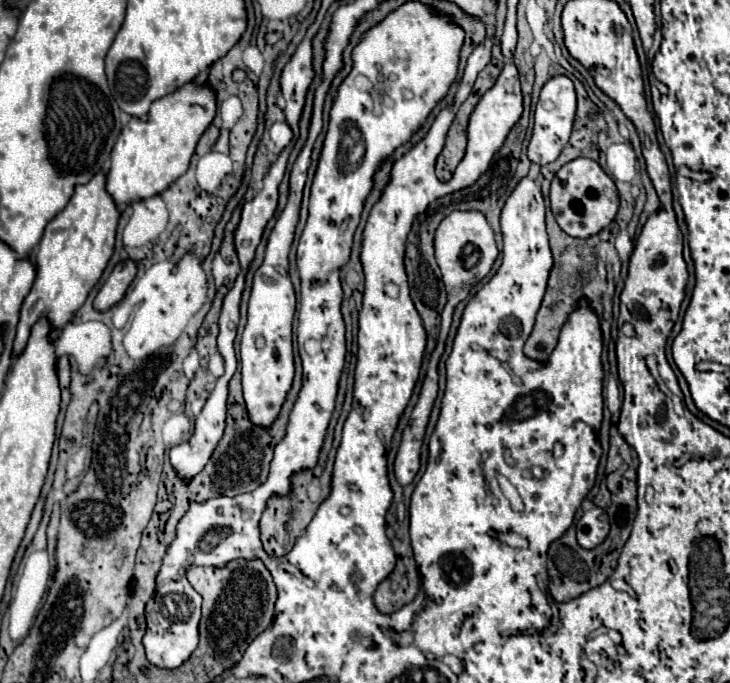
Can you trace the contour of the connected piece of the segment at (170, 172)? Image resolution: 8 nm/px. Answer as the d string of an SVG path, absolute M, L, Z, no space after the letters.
M188 82L176 92L154 100L148 120L132 118L130 124L122 128L114 144L110 170L106 174L106 192L112 196L114 204L120 206L152 198L162 194L174 180L178 180L188 170L194 148L202 132L210 126L214 112L214 90L208 84L196 86L194 82Z

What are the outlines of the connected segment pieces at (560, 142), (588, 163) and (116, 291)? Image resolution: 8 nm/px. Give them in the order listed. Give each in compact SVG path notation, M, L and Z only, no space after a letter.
M568 76L550 78L540 90L540 100L534 110L534 130L528 144L528 158L532 162L550 164L558 158L562 148L568 144L570 132L573 130L574 114L576 114L576 92L572 80Z
M576 158L564 164L552 178L552 186L550 186L552 214L558 226L574 238L588 238L598 234L602 228L606 228L618 212L618 202L620 200L614 180L600 168L598 162L590 158Z
M122 260L112 270L108 280L100 288L98 296L94 298L94 310L104 312L104 310L110 310L112 306L116 306L124 298L124 294L126 294L130 282L134 280L134 276L136 276L136 264L132 260Z

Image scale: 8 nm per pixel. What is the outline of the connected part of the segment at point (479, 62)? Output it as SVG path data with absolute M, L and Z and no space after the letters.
M488 24L486 26L486 40L474 48L474 52L468 58L468 64L464 68L464 76L462 76L462 88L460 88L460 98L468 96L472 90L472 84L478 76L478 72L490 62L490 50L492 50L492 40L494 40L494 26Z

